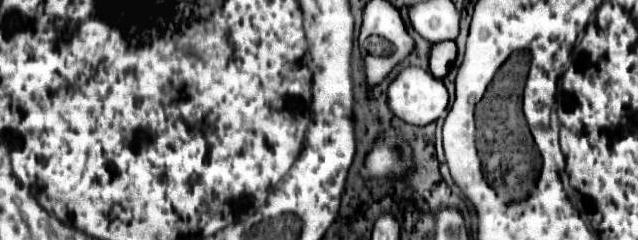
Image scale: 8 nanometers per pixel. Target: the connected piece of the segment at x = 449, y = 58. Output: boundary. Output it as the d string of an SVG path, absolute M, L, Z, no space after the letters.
M442 41L442 43L432 45L432 49L430 49L430 73L436 75L438 79L442 79L450 71L454 59L456 59L456 43L454 41Z

